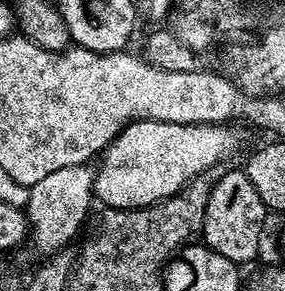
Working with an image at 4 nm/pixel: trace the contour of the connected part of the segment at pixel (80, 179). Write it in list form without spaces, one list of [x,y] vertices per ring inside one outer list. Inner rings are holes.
[[[90,164],[59,168],[30,187],[30,199],[26,202],[24,213],[32,238],[34,234],[34,242],[40,249],[50,252],[63,247],[77,234],[78,229],[79,232],[83,229],[82,221],[92,203],[94,171],[95,167]]]

